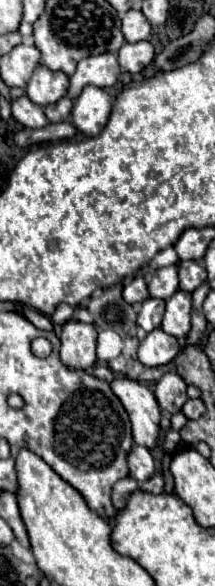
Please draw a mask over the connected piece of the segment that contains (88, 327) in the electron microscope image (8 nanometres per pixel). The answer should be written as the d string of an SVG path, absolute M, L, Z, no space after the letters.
M69 320L61 328L61 362L71 370L85 370L95 364L95 342L97 330L93 324L81 324Z

